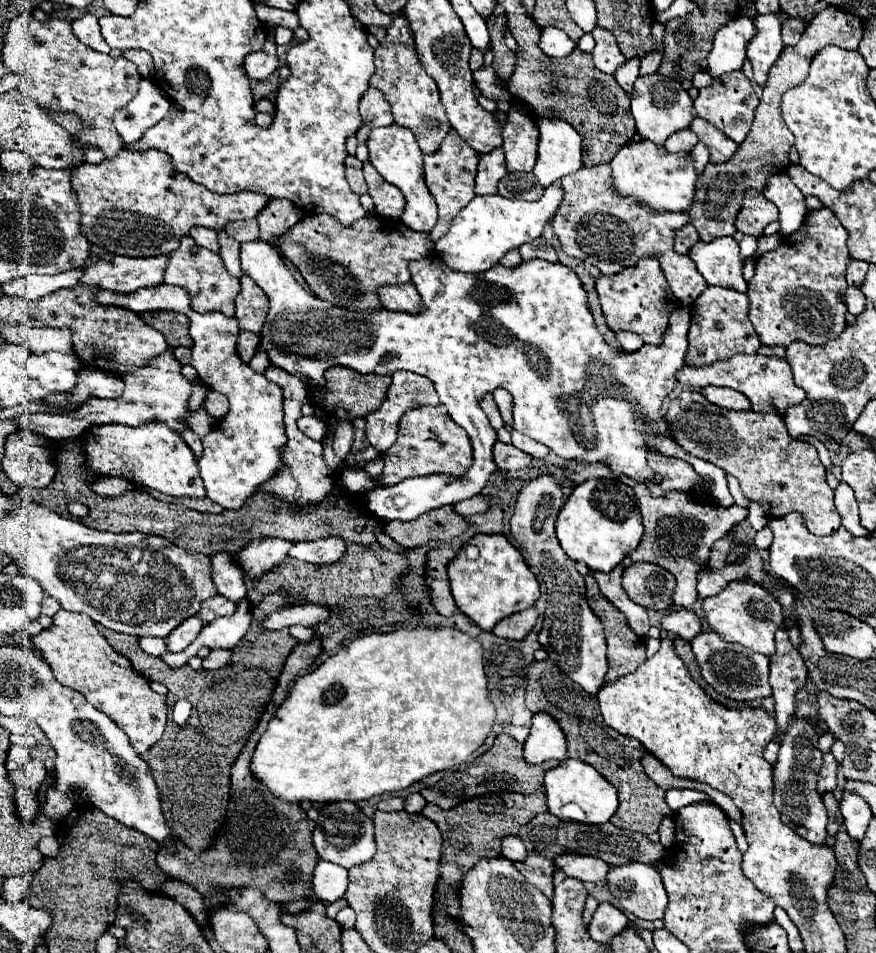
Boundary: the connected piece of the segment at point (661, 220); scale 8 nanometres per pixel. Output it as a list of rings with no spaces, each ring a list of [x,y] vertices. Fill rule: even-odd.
[[[598,164],[592,168],[584,166],[578,172],[564,176],[562,188],[564,198],[556,210],[556,216],[552,218],[552,226],[562,244],[562,250],[568,256],[596,266],[606,276],[634,266],[644,256],[656,256],[674,296],[686,306],[692,304],[698,294],[708,288],[694,262],[688,256],[678,256],[674,252],[674,234],[684,224],[688,224],[688,214],[650,210],[634,198],[618,194],[614,188],[610,188],[608,164]],[[590,194],[596,194],[596,198],[592,198]]]

